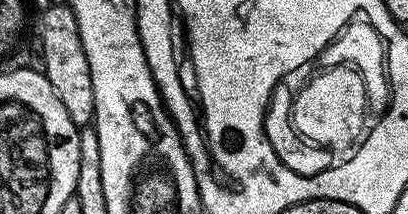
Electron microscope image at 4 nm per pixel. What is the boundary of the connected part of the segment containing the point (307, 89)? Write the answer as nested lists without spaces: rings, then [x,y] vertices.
[[[350,65],[323,67],[293,95],[293,125],[302,139],[332,152],[346,152],[360,142],[368,126],[367,86],[361,73]]]

